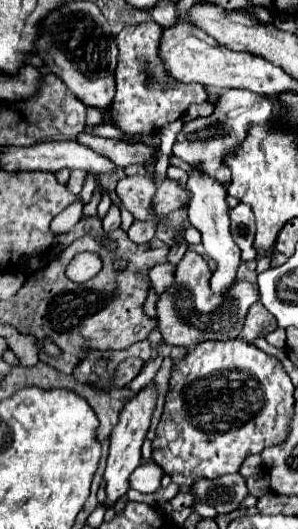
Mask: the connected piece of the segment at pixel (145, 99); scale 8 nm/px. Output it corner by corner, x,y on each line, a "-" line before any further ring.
148,21
126,25
116,35
116,45
120,49
114,71
116,95
110,103
110,109
102,111
102,123
120,129
128,137
156,135
162,125
180,119
192,103
204,103
208,97
208,89
200,83
176,83
170,79
160,57
162,31
164,29
158,23

